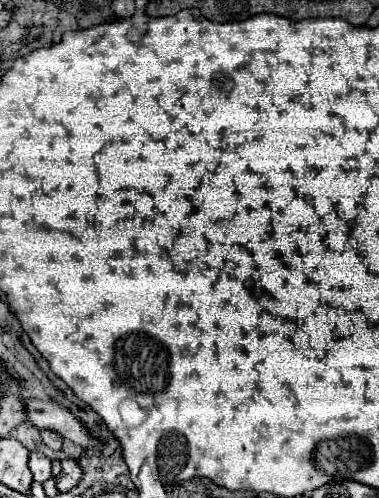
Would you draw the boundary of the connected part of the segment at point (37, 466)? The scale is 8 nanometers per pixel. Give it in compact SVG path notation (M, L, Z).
M31 452L29 456L29 468L33 472L33 480L35 482L45 482L51 478L51 460L47 456L43 456L41 452Z

